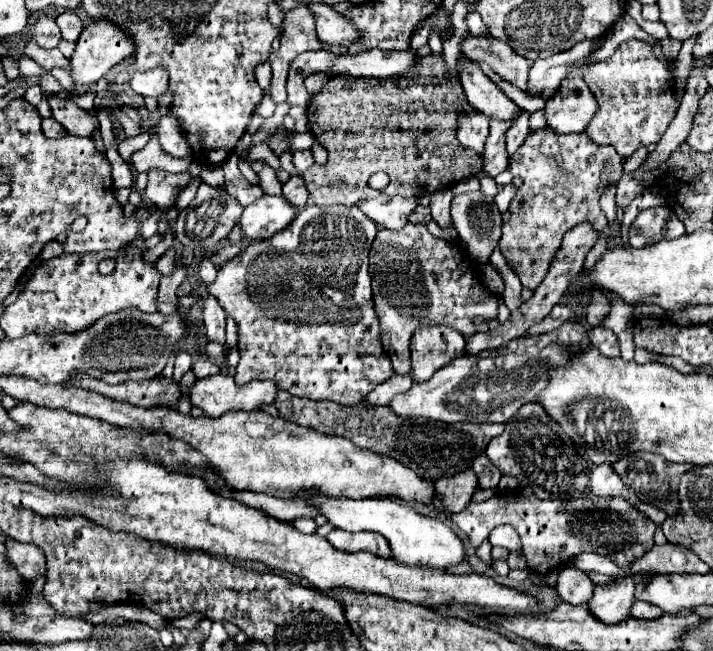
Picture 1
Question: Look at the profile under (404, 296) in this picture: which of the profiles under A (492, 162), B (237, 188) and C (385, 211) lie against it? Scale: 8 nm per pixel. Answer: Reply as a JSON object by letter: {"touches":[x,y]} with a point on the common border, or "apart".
{"A":"apart","B":"apart","C":{"touches":[395,230]}}

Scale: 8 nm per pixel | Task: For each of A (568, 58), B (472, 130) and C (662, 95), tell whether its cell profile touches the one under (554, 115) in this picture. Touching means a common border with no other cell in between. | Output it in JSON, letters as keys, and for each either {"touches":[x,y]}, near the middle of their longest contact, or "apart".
{"A":{"touches":[564,76]},"B":"apart","C":{"touches":[597,108]}}

